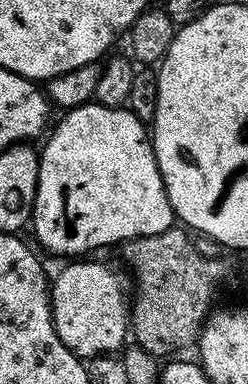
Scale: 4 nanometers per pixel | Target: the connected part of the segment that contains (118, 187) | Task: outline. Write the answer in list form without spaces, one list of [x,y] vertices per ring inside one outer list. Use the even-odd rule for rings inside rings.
[[[88,103],[76,109],[70,109],[63,117],[65,118],[54,127],[53,134],[49,138],[47,138],[48,136],[44,138],[44,141],[46,140],[45,146],[40,146],[39,149],[41,159],[39,163],[39,183],[37,184],[37,194],[35,195],[31,218],[31,230],[33,229],[34,235],[37,236],[38,243],[47,252],[54,253],[57,257],[65,257],[61,259],[77,259],[82,255],[92,254],[89,253],[92,249],[101,249],[104,245],[114,245],[114,247],[117,247],[126,241],[134,241],[137,237],[159,235],[163,231],[174,228],[175,218],[173,208],[167,199],[167,191],[165,190],[165,184],[157,166],[151,133],[147,128],[146,122],[140,121],[128,107],[112,109],[106,105],[96,103]]]

